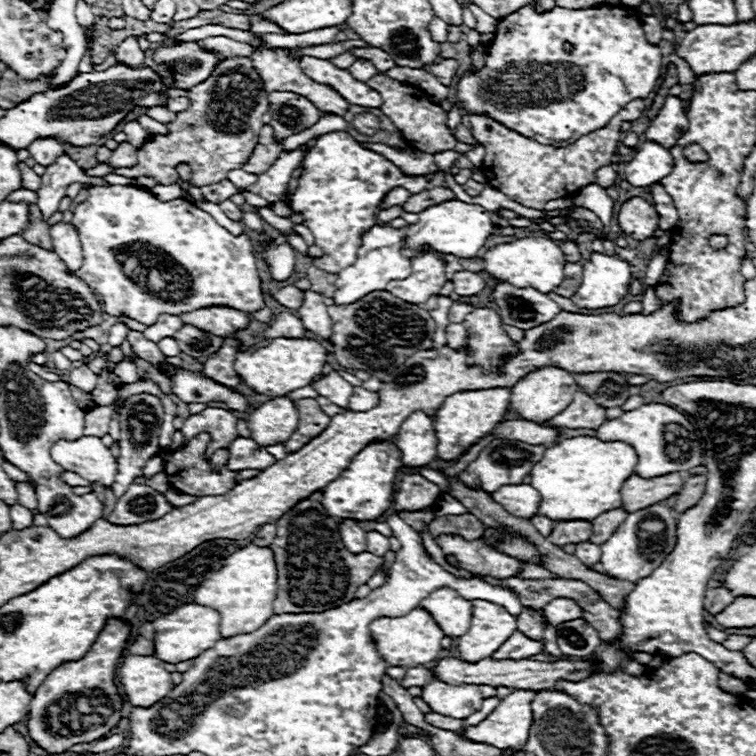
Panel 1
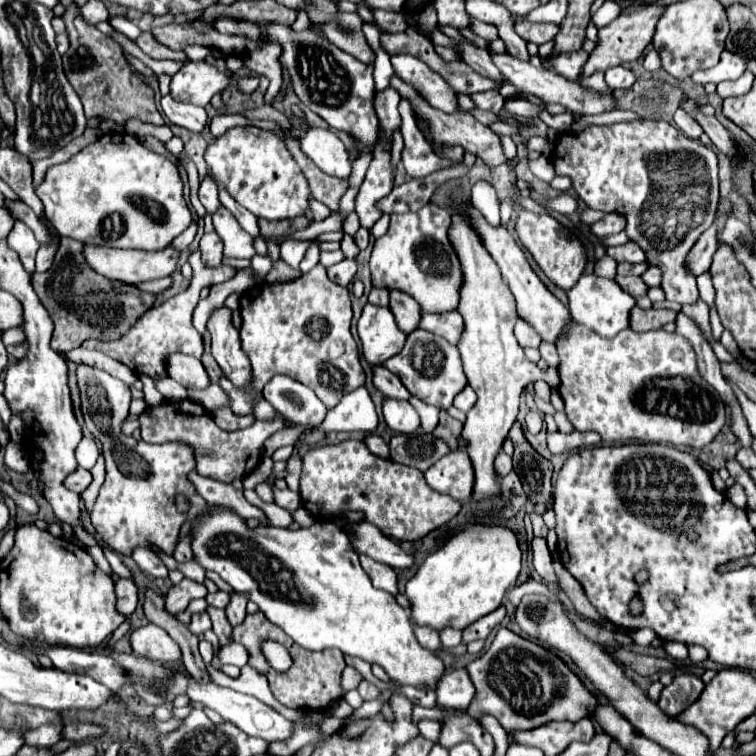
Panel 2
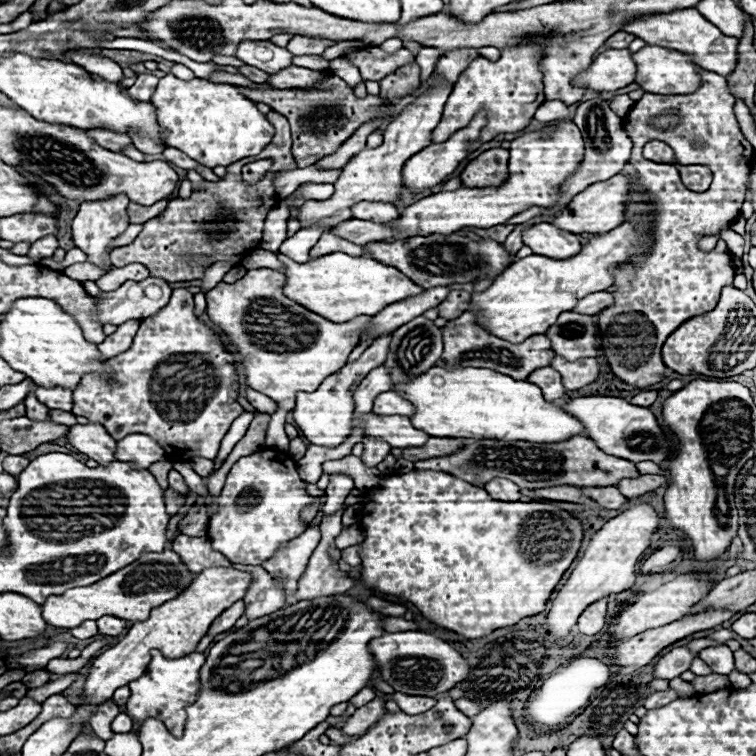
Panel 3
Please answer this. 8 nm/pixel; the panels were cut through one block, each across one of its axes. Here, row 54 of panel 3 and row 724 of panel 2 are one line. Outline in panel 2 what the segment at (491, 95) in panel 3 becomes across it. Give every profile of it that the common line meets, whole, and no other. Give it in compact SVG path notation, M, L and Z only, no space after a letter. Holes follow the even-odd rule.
M500 628L492 646L484 656L478 656L468 666L468 676L476 688L474 700L468 706L468 714L478 720L482 714L494 716L508 732L508 744L512 744L512 732L532 730L552 720L576 722L586 716L586 706L594 706L596 698L578 676L550 650Z

